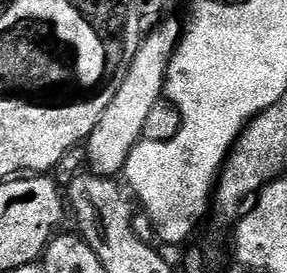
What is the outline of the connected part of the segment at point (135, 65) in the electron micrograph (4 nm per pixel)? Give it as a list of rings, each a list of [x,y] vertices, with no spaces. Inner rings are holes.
[[[165,19],[150,35],[148,32],[142,38],[129,66],[127,77],[123,77],[123,85],[119,85],[119,93],[111,97],[111,105],[103,109],[99,125],[95,125],[84,144],[83,151],[89,154],[88,170],[92,174],[117,177],[124,172],[131,149],[135,149],[135,145],[142,140],[143,124],[151,114],[151,105],[155,105],[165,95],[165,74],[177,44],[181,42],[182,34],[181,21]]]

